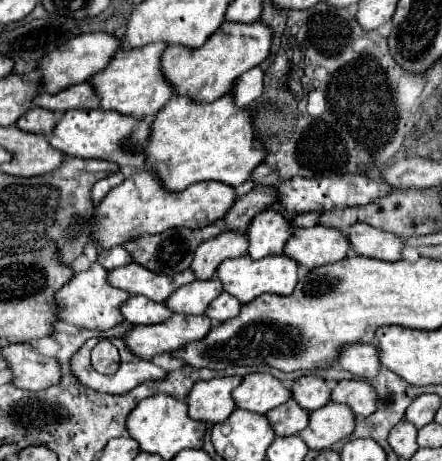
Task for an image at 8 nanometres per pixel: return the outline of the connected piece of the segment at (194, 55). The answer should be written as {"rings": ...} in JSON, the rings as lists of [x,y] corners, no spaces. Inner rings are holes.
{"rings":[[[221,23],[203,47],[167,47],[161,55],[161,71],[175,95],[189,97],[197,103],[211,103],[227,95],[233,81],[255,65],[261,65],[271,49],[271,29],[263,23]]]}

